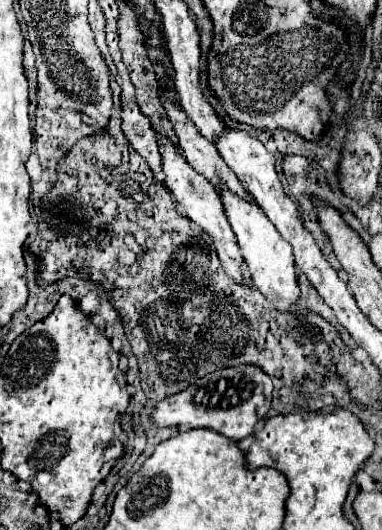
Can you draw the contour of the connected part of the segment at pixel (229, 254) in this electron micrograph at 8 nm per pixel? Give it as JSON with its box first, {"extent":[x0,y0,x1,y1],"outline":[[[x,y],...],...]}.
{"extent":[158,136,246,284],"outline":[[[158,136],[158,144],[160,144],[160,154],[162,154],[162,166],[164,166],[164,174],[166,174],[166,186],[170,188],[170,192],[176,196],[178,200],[178,210],[182,212],[182,216],[190,218],[194,224],[198,224],[210,238],[214,244],[214,252],[218,254],[218,260],[222,264],[222,268],[226,270],[226,274],[238,282],[238,284],[246,284],[244,280],[244,268],[242,268],[242,254],[238,250],[234,232],[226,220],[226,214],[222,210],[222,202],[218,198],[218,192],[212,188],[212,184],[198,174],[188,162],[186,158],[182,158],[182,154],[178,154],[178,150],[172,146],[172,142],[166,136]]]}

